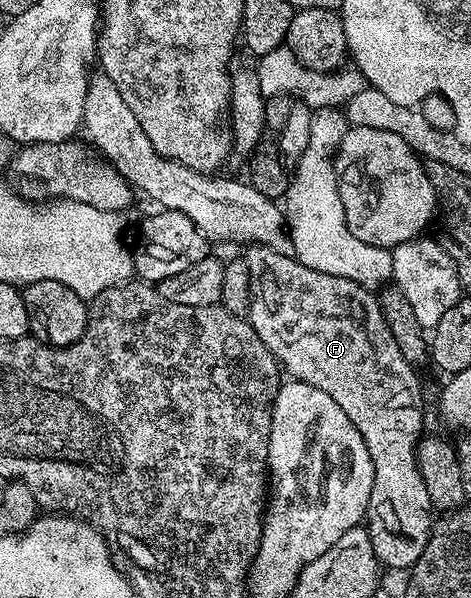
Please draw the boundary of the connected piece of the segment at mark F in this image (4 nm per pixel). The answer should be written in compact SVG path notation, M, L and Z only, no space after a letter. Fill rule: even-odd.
M250 245L246 250L249 251L243 255L243 261L249 269L251 284L247 311L250 324L290 379L311 384L319 388L319 392L327 392L327 396L347 412L347 420L355 424L359 436L363 436L367 456L371 456L373 465L371 500L365 509L371 544L382 567L408 571L419 556L423 556L423 548L427 548L429 531L435 521L435 511L427 496L427 484L423 484L417 463L417 444L423 437L421 429L425 426L418 371L405 359L403 352L399 352L399 344L395 344L395 336L391 336L391 328L387 328L380 301L372 289L349 278L315 272L296 258L279 256L279 252L266 246Z

